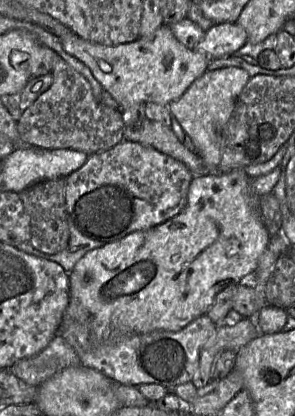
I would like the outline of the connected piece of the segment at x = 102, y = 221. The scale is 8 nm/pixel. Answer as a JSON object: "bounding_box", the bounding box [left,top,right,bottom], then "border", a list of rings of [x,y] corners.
{"bounding_box":[65,140,195,242],"border":[[[122,140],[114,147],[108,150],[104,150],[90,155],[87,162],[84,163],[83,166],[81,166],[79,169],[72,172],[69,176],[66,177],[65,201],[68,224],[76,226],[77,229],[87,237],[98,239],[102,242],[117,241],[129,235],[130,233],[145,230],[150,227],[162,224],[165,221],[179,214],[187,204],[190,185],[194,178],[195,177],[192,172],[183,162],[172,158],[171,156],[168,156],[166,154],[163,154],[158,150],[152,148],[151,146],[146,146],[138,142]]]}

